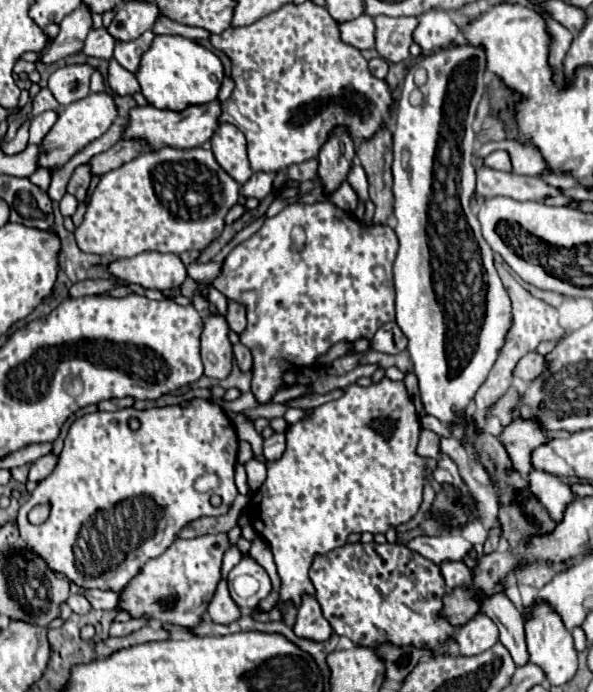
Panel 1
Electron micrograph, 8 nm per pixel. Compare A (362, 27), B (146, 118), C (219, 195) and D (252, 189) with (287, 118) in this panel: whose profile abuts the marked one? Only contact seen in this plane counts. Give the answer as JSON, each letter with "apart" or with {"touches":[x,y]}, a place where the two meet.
{"A":{"touches":[345,42]},"B":{"touches":[220,113]},"C":"apart","D":{"touches":[264,172]}}

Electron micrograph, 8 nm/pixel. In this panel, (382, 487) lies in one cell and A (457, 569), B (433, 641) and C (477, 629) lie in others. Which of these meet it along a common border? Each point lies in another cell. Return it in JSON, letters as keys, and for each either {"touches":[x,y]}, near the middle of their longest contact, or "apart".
{"A":"apart","B":{"touches":[312,561]},"C":"apart"}

